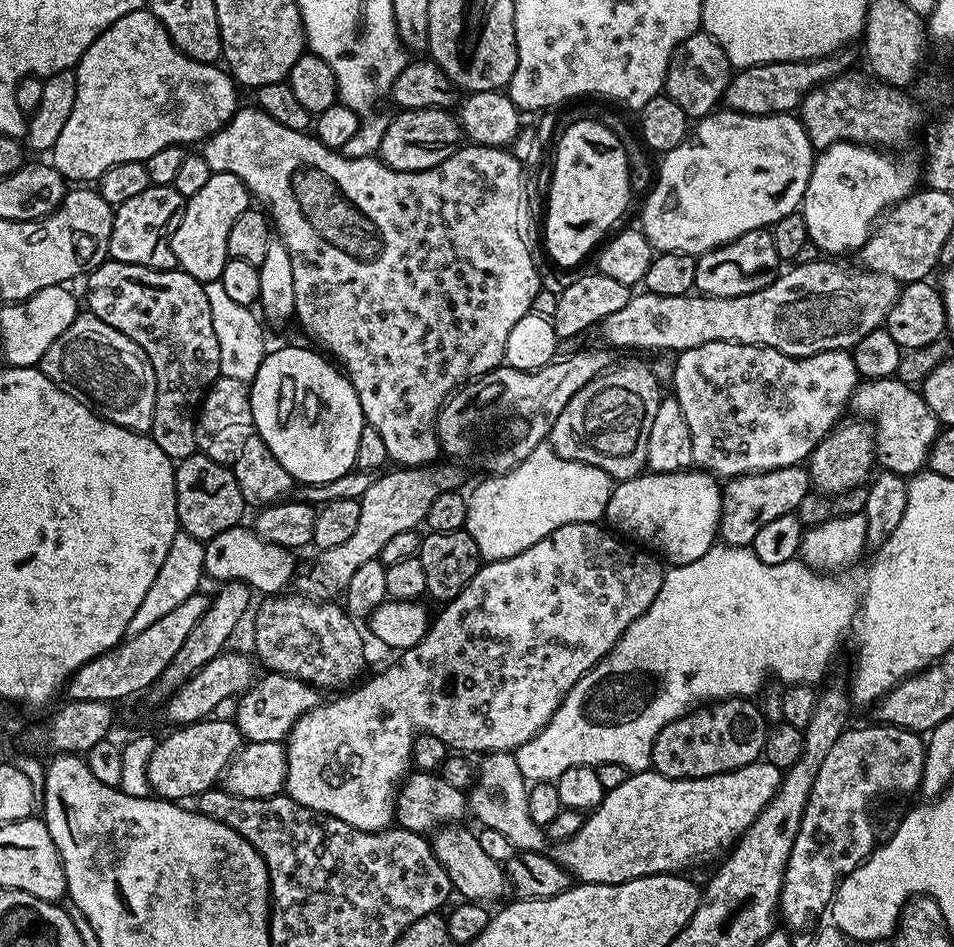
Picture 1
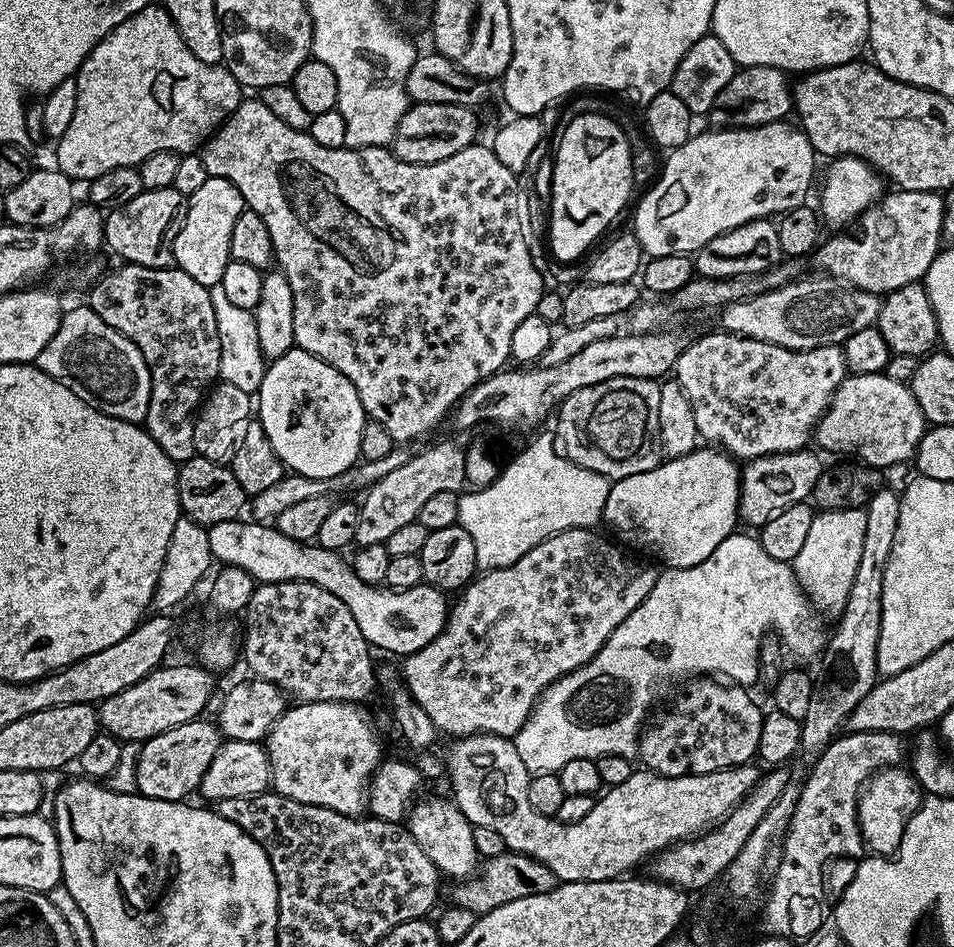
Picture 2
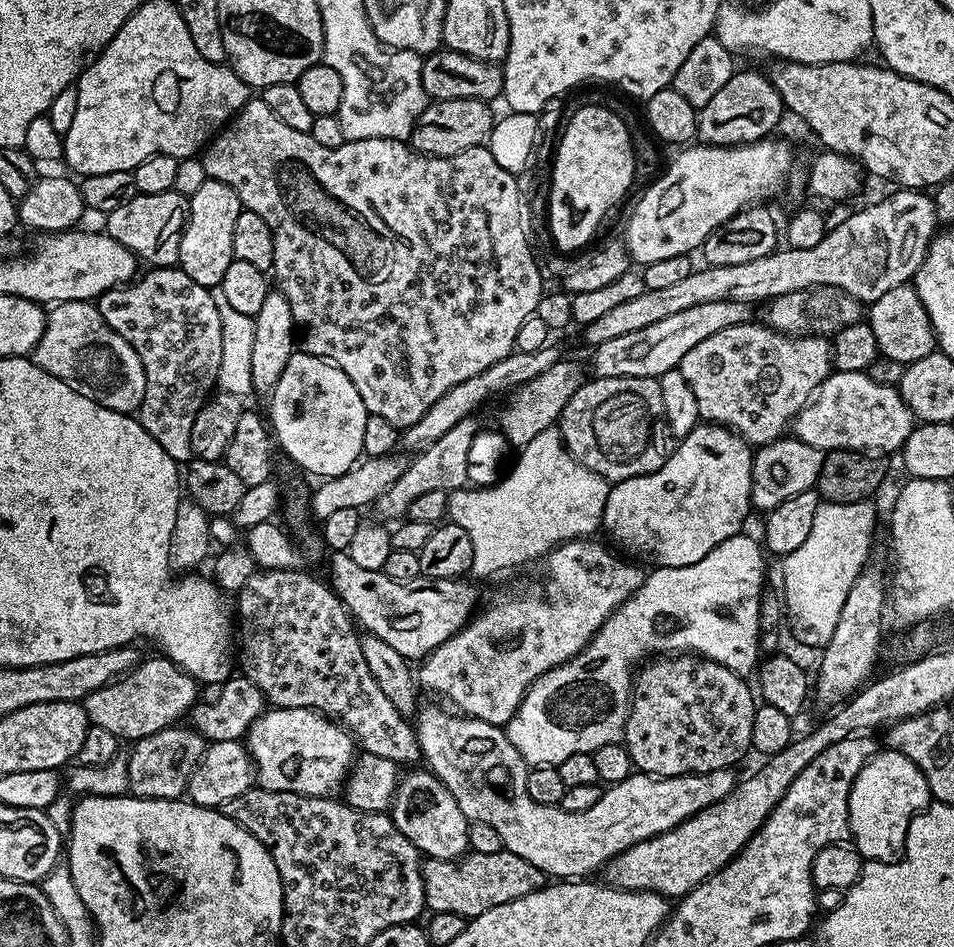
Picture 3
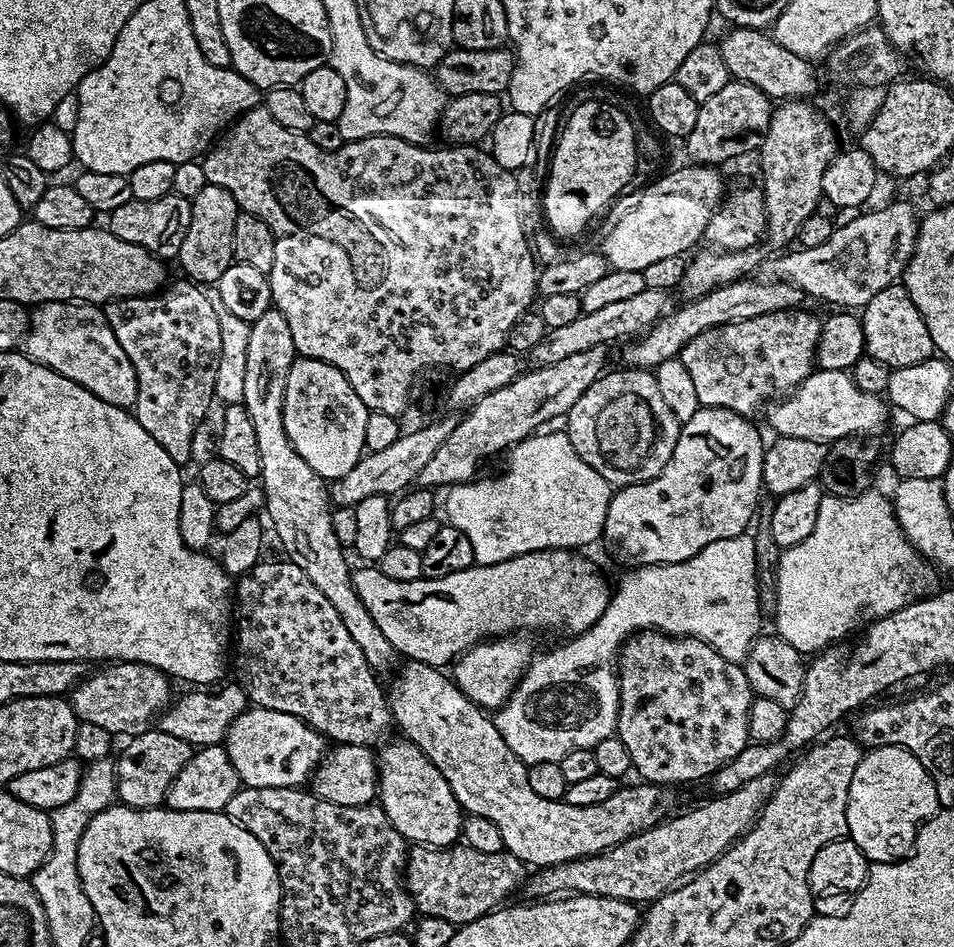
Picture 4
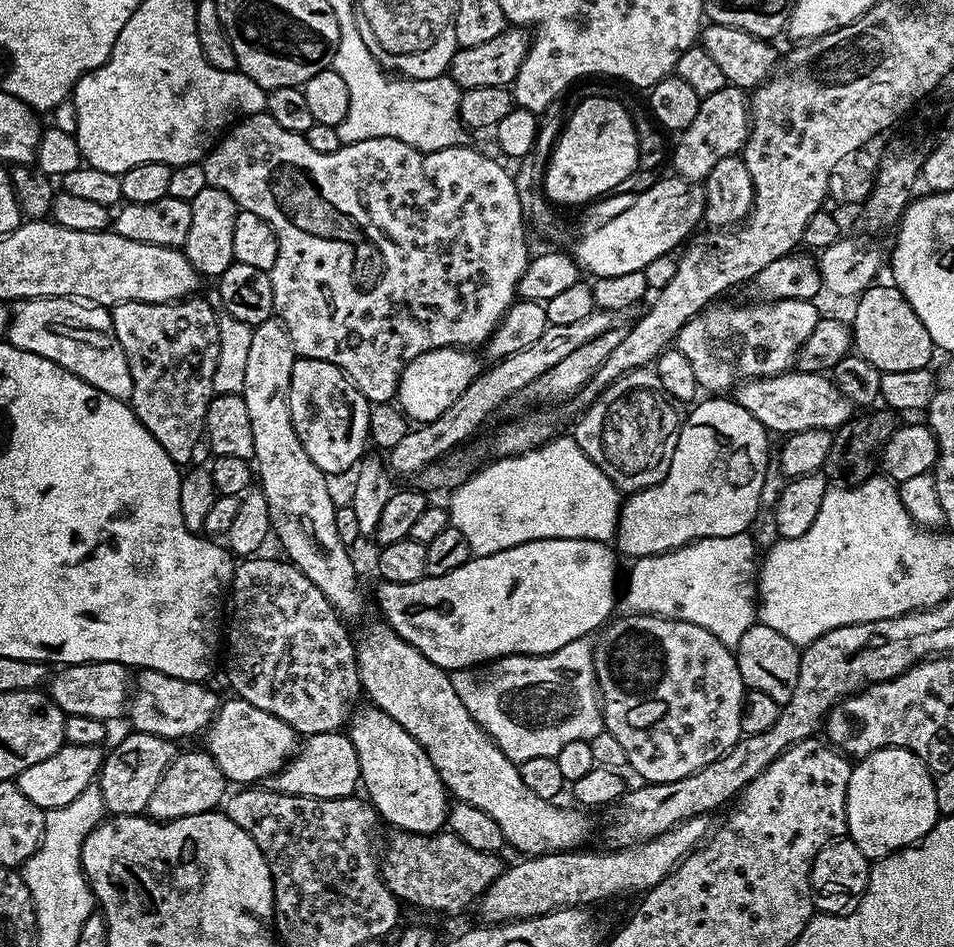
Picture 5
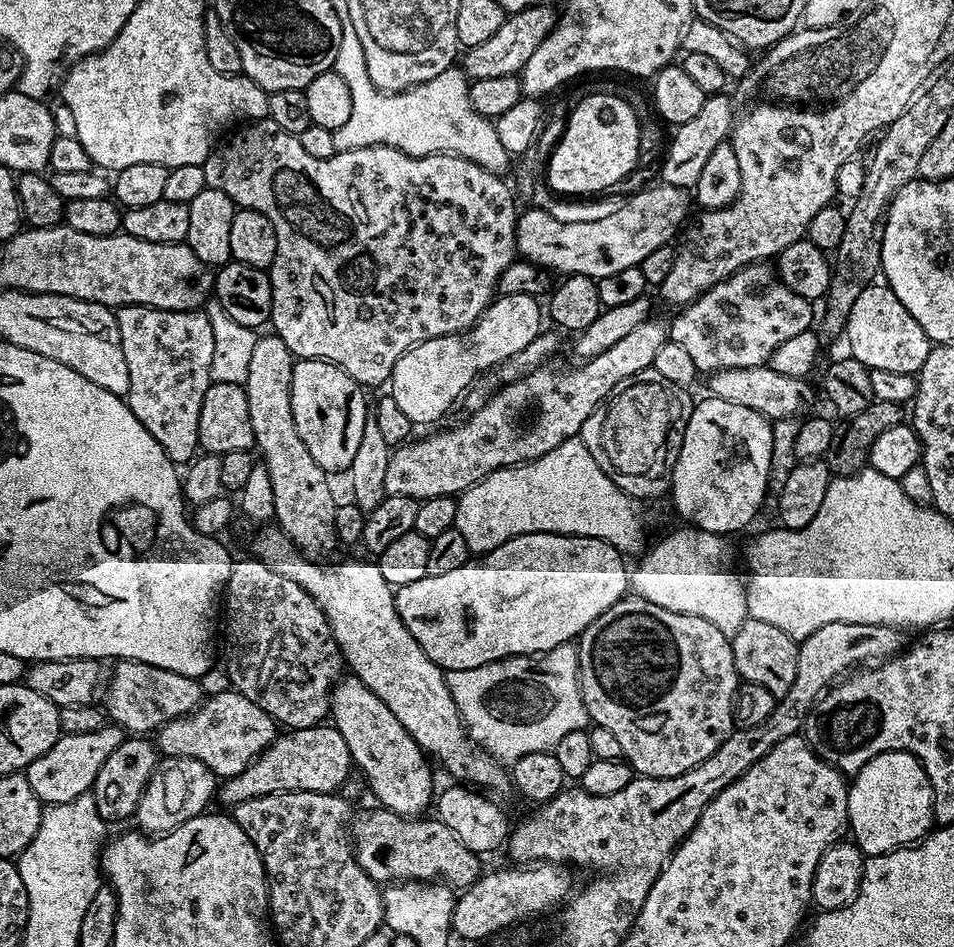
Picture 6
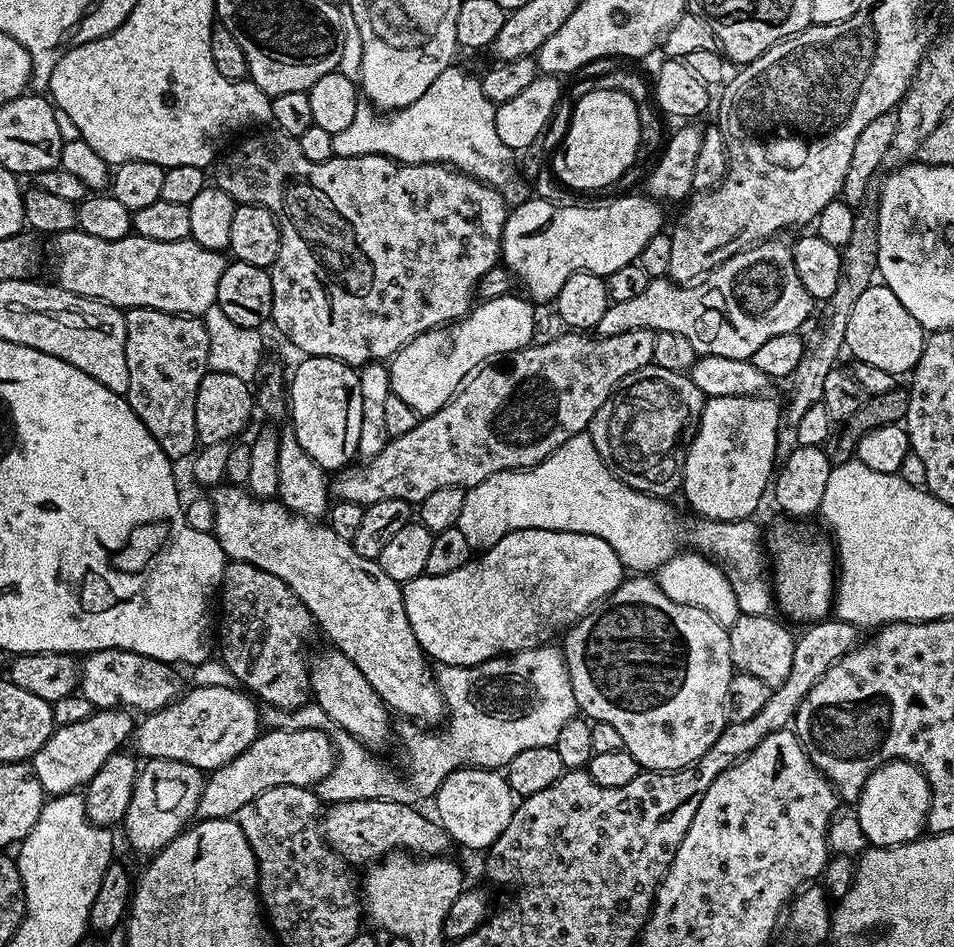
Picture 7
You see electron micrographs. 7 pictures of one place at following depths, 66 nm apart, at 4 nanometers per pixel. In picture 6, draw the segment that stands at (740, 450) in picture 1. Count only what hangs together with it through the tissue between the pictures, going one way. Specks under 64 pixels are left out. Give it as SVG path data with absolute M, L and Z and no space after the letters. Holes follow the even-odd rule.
M771 263L747 264L746 267L739 268L733 276L727 276L725 280L706 290L697 300L683 305L677 311L680 313L673 318L672 324L670 320L670 339L689 352L690 358L694 358L696 371L700 374L711 374L723 368L767 365L774 350L782 346L782 342L813 327L812 308L813 305L806 298L794 294L781 282L777 269Z

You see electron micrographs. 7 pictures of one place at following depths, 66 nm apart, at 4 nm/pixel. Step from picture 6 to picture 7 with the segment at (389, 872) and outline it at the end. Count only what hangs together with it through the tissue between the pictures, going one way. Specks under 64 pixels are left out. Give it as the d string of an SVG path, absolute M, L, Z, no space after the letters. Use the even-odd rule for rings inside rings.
M347 800L331 805L322 816L322 835L328 844L341 858L348 861L349 865L371 865L379 862L385 856L399 850L404 854L411 854L417 858L440 858L450 847L448 831L442 827L431 815L423 816L419 807L394 802L393 800Z

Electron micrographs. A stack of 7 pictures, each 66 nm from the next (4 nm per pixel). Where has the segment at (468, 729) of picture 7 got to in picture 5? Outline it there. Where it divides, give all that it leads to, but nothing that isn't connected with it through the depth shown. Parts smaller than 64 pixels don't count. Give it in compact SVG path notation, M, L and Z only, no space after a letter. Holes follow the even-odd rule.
M591 639L569 642L562 650L554 650L545 656L506 656L495 661L481 676L472 670L456 670L451 673L454 690L462 698L462 706L470 710L474 722L506 754L506 758L522 761L526 758L555 756L562 746L579 740L593 740L599 732L605 731L604 714L600 706L600 693L596 687L596 671Z

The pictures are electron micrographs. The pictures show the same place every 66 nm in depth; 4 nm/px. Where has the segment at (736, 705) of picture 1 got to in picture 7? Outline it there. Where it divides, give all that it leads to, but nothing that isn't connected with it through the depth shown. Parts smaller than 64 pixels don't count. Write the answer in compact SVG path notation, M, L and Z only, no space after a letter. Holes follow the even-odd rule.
M632 574L620 581L611 594L601 600L596 607L591 608L584 617L573 624L567 632L563 633L562 651L564 661L570 674L570 686L574 690L577 709L589 721L606 722L618 730L624 743L624 751L631 754L634 762L640 764L641 769L650 772L673 772L683 768L691 768L718 742L718 734L728 725L726 718L726 690L730 687L730 678L734 671L730 658L730 638L728 628L718 618L710 618L706 610L698 610L698 606L686 606L682 602L674 602L674 598L666 598L666 594L660 589L660 585L648 574Z

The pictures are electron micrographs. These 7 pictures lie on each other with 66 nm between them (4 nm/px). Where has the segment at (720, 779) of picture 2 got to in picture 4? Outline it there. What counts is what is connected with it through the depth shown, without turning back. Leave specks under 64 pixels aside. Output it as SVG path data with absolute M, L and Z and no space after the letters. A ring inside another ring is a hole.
M408 660L402 664L399 665L400 673L392 680L392 692L390 688L387 693L395 727L401 728L404 731L401 733L419 746L422 754L426 754L426 758L430 758L434 766L438 766L450 790L454 790L454 798L461 809L465 813L494 822L494 826L498 826L502 834L506 851L518 857L525 866L539 870L548 868L551 864L593 856L613 848L626 838L636 836L642 830L653 828L665 819L669 811L668 796L664 793L667 791L647 782L636 782L640 784L634 785L633 788L617 787L616 793L606 798L606 802L598 802L598 806L570 806L563 800L538 798L538 794L530 790L528 765L516 757L510 746L506 746L506 738L502 738L495 719L473 700L466 698L466 694L462 694L451 675L417 660Z

